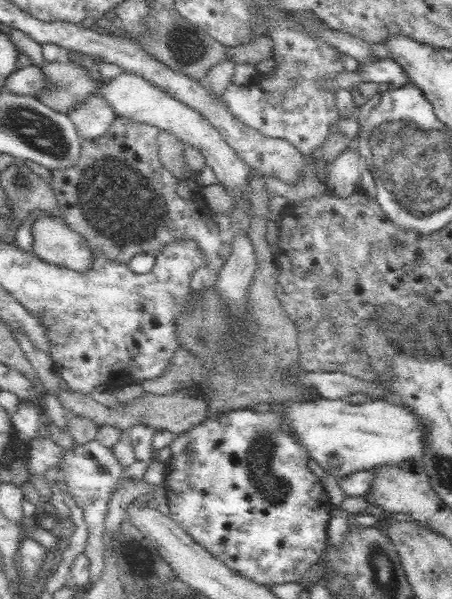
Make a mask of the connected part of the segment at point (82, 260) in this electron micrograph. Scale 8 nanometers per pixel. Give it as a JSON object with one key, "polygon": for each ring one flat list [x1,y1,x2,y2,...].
{"polygon":[[51,214,37,215,31,221,31,252,41,259,83,271,91,261,90,243,80,233,73,231,62,218]]}

